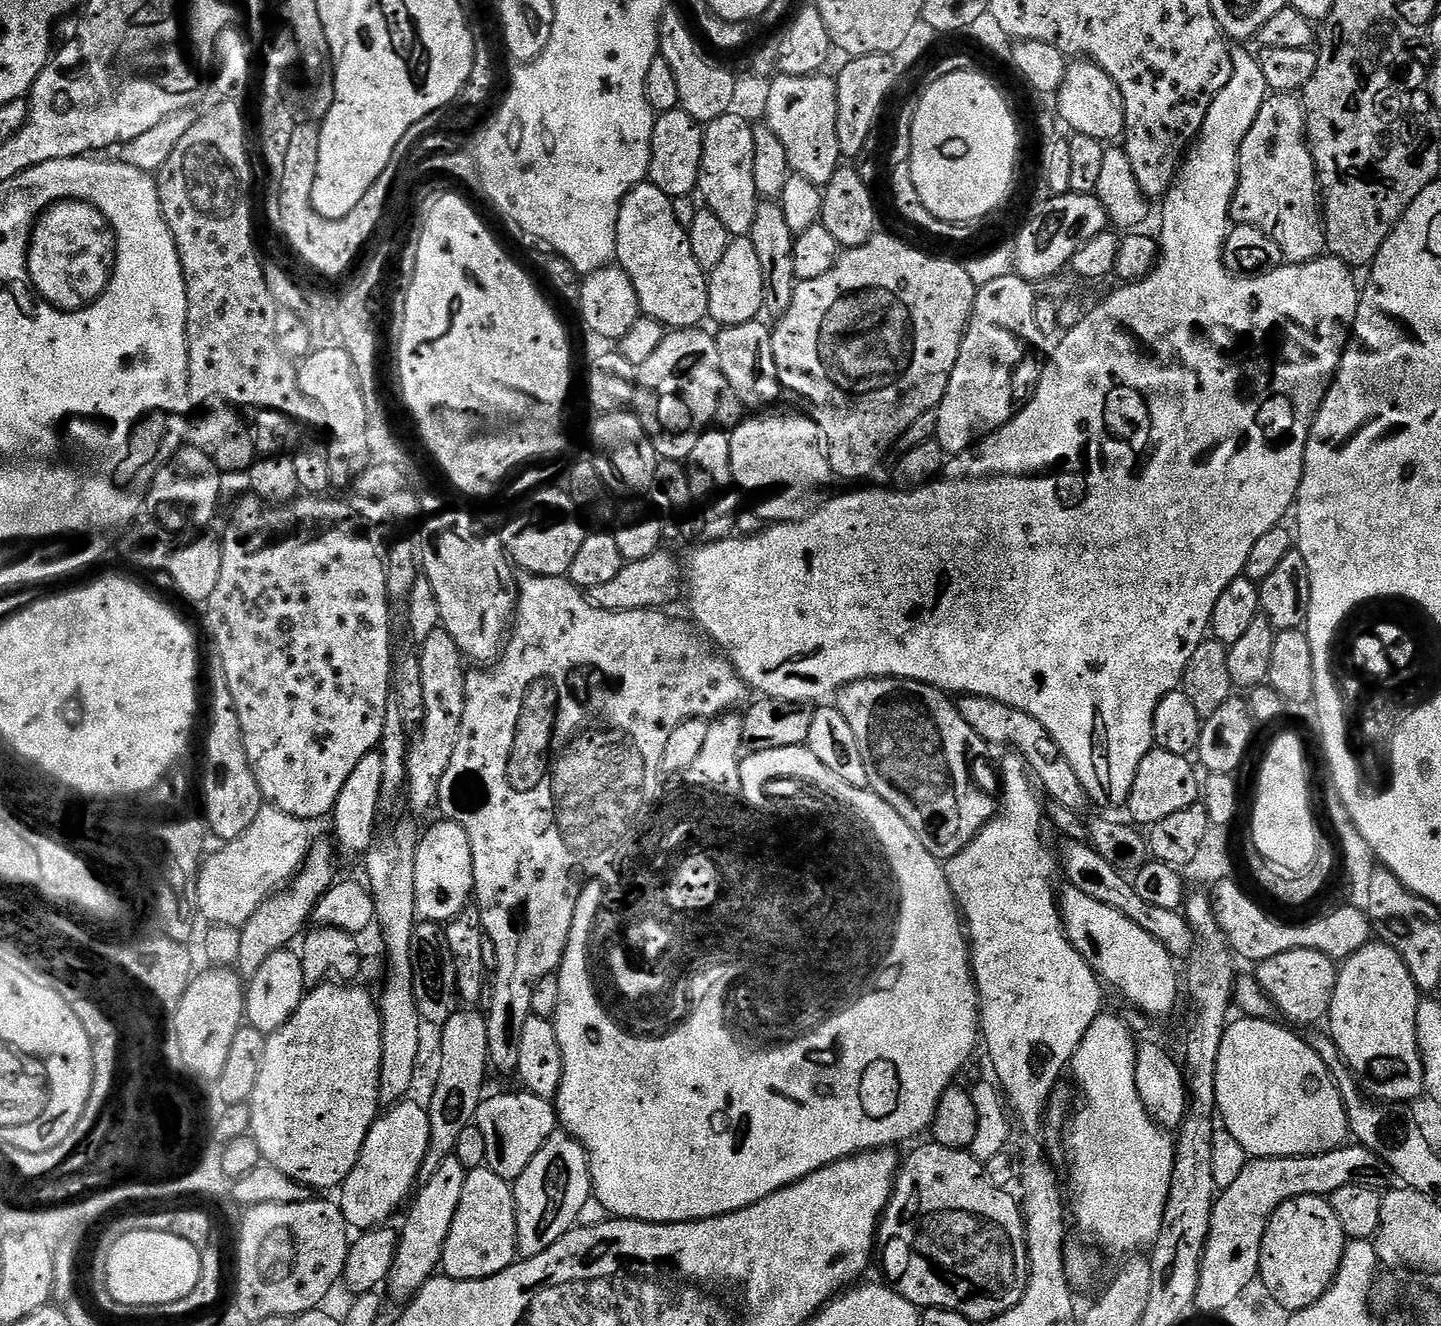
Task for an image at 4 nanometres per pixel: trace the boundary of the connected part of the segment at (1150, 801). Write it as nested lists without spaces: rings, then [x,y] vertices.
[[[1161,748],[1148,752],[1146,758],[1142,758],[1142,766],[1138,766],[1126,805],[1133,825],[1157,824],[1162,822],[1162,818],[1170,818],[1170,814],[1178,814],[1178,810],[1186,810],[1198,803],[1202,796],[1202,780],[1196,777],[1197,769],[1194,764],[1192,769],[1191,763],[1193,761],[1189,757],[1170,754]]]

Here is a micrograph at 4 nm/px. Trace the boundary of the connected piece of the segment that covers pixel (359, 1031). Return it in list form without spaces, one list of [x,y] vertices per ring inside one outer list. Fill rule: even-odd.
[[[325,982],[313,987],[298,1010],[276,1032],[268,1036],[262,1070],[252,1091],[251,1136],[256,1140],[263,1163],[272,1165],[311,1190],[339,1189],[354,1170],[366,1134],[382,1105],[378,1078],[382,1066],[382,1022],[374,996],[348,982]]]

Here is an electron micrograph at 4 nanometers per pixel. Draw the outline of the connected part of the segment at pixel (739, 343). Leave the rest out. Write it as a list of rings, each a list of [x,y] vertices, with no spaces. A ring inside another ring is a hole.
[[[757,318],[742,322],[738,326],[721,327],[715,333],[718,346],[718,366],[724,375],[727,388],[734,390],[742,398],[745,409],[764,410],[782,396],[778,366],[774,366],[774,348],[772,346],[772,328]]]

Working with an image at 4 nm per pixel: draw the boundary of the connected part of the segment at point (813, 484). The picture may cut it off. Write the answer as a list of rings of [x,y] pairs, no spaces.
[[[769,411],[767,414],[752,414],[749,415],[740,425],[733,430],[730,434],[732,441],[730,442],[730,466],[732,467],[732,479],[735,487],[739,489],[741,493],[750,495],[756,499],[756,505],[754,505],[754,511],[757,516],[769,525],[774,524],[795,524],[797,520],[805,520],[809,514],[815,512],[826,499],[826,493],[828,487],[834,483],[834,477],[832,475],[832,468],[828,464],[828,453],[825,445],[822,443],[822,437],[820,435],[820,427],[812,421],[811,416],[807,414],[801,414],[799,416],[796,412],[772,412]]]

